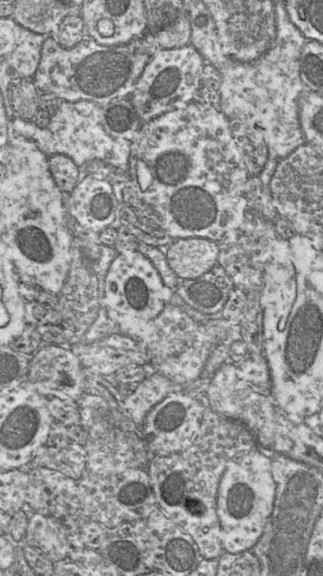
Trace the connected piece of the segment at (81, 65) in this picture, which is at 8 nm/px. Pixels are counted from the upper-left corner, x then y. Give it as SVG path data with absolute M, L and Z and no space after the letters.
M146 31L131 42L118 46L100 45L85 35L72 48L64 48L48 36L43 42L41 59L32 81L39 92L54 93L63 101L89 100L105 106L113 99L130 96L147 63L162 49L155 34Z

